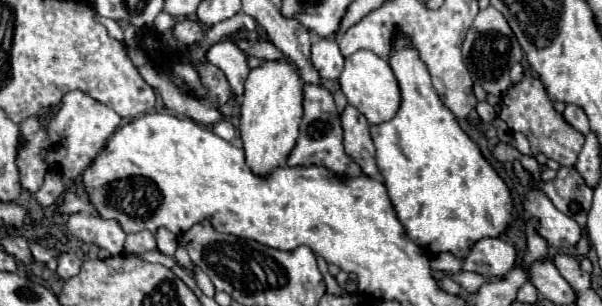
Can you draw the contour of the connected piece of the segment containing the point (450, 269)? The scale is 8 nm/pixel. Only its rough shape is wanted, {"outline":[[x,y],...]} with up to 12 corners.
{"outline":[[449,253],[431,259],[433,271],[459,273],[463,261]]}

